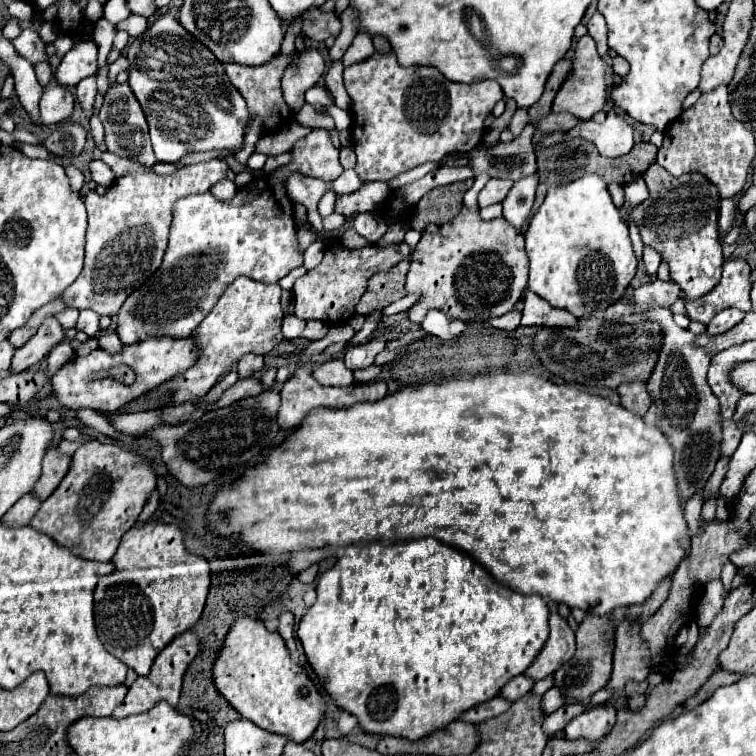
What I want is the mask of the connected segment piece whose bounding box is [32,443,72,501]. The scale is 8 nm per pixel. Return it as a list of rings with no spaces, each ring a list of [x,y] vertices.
[[[54,443],[42,457],[42,475],[36,481],[32,493],[40,501],[48,499],[54,493],[54,489],[60,485],[64,475],[68,473],[70,463],[72,463],[72,455],[62,455],[58,451],[58,443]]]

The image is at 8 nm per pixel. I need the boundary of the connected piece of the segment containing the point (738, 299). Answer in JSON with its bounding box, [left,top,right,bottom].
[686,259,750,325]

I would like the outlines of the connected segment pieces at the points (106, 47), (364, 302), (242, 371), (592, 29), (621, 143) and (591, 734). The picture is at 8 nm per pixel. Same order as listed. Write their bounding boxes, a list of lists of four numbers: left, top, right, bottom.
[[93,18,115,69],[356,259,410,315],[238,355,264,379],[588,11,608,57],[566,111,634,159],[564,705,616,739]]

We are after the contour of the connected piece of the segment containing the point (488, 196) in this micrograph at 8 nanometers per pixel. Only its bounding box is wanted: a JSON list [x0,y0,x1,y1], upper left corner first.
[478,179,514,207]

